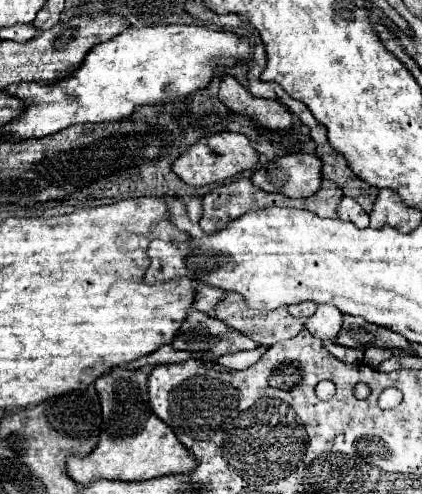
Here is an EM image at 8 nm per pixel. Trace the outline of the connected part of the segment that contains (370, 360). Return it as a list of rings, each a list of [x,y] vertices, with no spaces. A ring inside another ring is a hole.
[[[368,348],[368,350],[364,352],[364,364],[376,368],[382,360],[386,360],[386,358],[390,358],[390,356],[392,356],[390,350],[376,350],[376,348]]]

